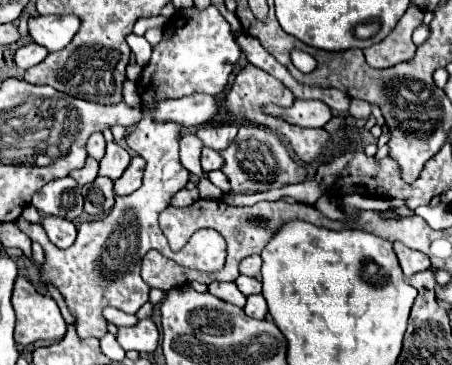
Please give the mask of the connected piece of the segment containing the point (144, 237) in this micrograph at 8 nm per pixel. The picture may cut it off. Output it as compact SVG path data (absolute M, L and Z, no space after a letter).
M146 114L138 126L134 126L134 130L126 136L126 144L146 160L142 188L130 196L116 196L116 204L106 218L82 222L78 226L76 242L70 248L56 248L40 224L18 220L18 226L32 240L42 244L46 252L42 280L52 282L66 298L70 312L76 316L76 330L80 338L102 338L106 334L106 322L102 316L106 306L120 308L126 314L136 314L138 308L148 302L150 286L140 278L140 264L148 250L158 250L176 264L200 272L216 272L224 266L226 242L214 230L204 228L196 231L180 252L172 252L166 236L158 226L158 214L170 204L178 190L186 188L190 180L190 172L178 160L178 142L182 138L182 130L182 124L172 120L160 122L150 114Z

